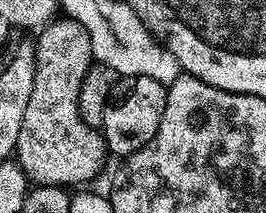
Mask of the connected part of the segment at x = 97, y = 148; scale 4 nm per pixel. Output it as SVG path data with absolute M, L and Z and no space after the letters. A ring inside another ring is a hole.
M66 17L56 18L38 32L39 39L35 46L35 80L33 81L33 93L29 93L29 105L25 105L25 117L23 118L23 128L19 134L19 145L17 148L17 162L27 174L28 180L32 184L40 187L62 187L68 188L69 183L87 183L103 167L103 162L109 159L107 142L103 140L102 134L96 128L85 125L81 121L81 113L77 113L77 93L81 93L81 81L85 81L85 73L93 66L93 56L91 54L91 38L81 24L76 19Z

